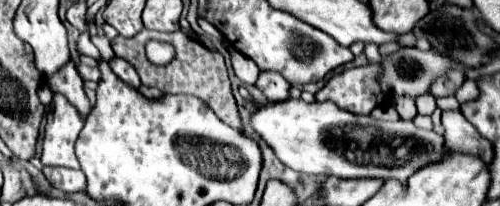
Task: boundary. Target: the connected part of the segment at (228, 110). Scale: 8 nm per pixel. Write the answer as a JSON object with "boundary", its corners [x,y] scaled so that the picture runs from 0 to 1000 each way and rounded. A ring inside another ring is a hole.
{"boundary":[[[286,141],[278,150],[270,180],[250,189],[250,180],[230,180],[222,199],[222,228],[230,248],[234,277],[258,296],[270,345],[282,374],[282,403],[294,422],[314,422],[326,451],[370,451],[370,461],[390,461],[398,481],[406,481],[442,587],[450,587],[458,617],[466,626],[482,626],[482,587],[478,587],[478,549],[474,549],[474,500],[466,481],[462,451],[462,403],[454,374],[454,335],[450,335],[450,296],[442,277],[438,248],[422,248],[410,218],[402,218],[398,199],[382,189],[378,170],[370,170],[366,150],[350,150],[350,160],[314,160],[314,150],[298,150]],[[298,189],[314,189],[314,199],[330,199],[342,209],[350,228],[350,286],[342,286],[334,316],[306,316],[294,277],[290,277],[290,209]]]}

